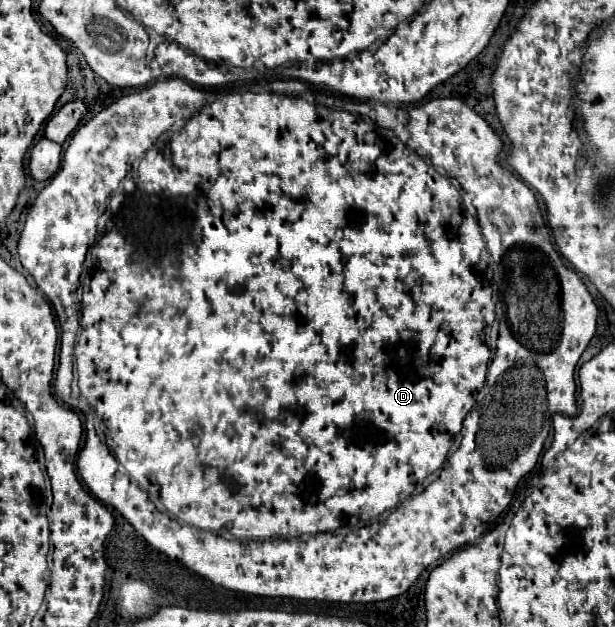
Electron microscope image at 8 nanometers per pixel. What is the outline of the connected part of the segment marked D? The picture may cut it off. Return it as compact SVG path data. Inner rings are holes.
M172 77L172 79L164 79L164 81L158 81L158 83L154 83L154 85L148 85L148 87L144 87L144 89L140 89L140 91L138 91L138 93L134 93L134 95L126 95L126 97L122 97L122 99L118 99L118 101L116 101L116 103L112 103L112 105L110 105L110 107L106 107L106 109L102 109L102 111L100 111L100 113L96 113L96 115L94 115L94 117L92 117L92 119L90 119L90 121L88 121L88 123L86 123L86 125L82 125L82 127L80 127L80 129L78 129L78 131L76 131L76 135L74 135L74 137L72 137L72 139L70 139L70 145L68 145L68 149L66 149L66 153L64 153L64 159L62 159L62 165L60 165L60 171L58 171L58 173L56 173L56 175L54 175L54 177L52 177L52 181L50 181L50 183L48 183L48 185L46 185L46 187L44 187L44 189L42 189L42 191L40 191L40 195L38 195L38 197L36 197L36 201L34 201L34 205L32 205L32 209L30 209L30 213L28 213L28 217L26 217L26 223L24 223L24 229L22 229L22 235L20 235L20 241L18 241L18 255L20 255L20 261L22 261L22 265L24 265L24 269L26 269L26 271L28 271L28 273L30 273L30 275L32 275L32 277L34 277L34 281L36 281L36 285L38 285L38 289L40 289L40 291L42 291L42 293L44 293L44 295L46 295L46 297L48 297L48 301L50 301L50 303L52 303L52 307L54 307L54 311L56 311L56 317L57 317L57 319L58 319L58 321L59 321L59 322L60 322L60 327L61 327L61 329L62 329L62 337L61 337L61 352L60 352L60 365L58 365L58 373L56 373L56 383L54 383L54 385L56 385L56 393L58 393L58 397L60 397L60 399L62 399L62 401L64 401L64 403L68 403L68 407L70 407L70 406L69 406L69 405L72 405L72 407L74 407L74 409L78 409L78 411L82 411L82 413L84 413L84 415L86 415L86 419L88 419L88 421L86 421L86 445L84 445L84 449L82 449L82 451L80 451L80 455L78 455L78 473L80 473L80 475L82 475L82 479L84 479L84 483L86 483L86 485L88 485L88 489L90 489L90 491L92 491L92 493L94 493L94 497L98 497L98 499L100 499L100 501L102 501L102 503L108 503L108 505L112 505L112 507L114 507L114 509L116 509L116 511L120 511L120 513L122 513L122 515L124 515L124 517L126 517L126 521L128 521L128 523L130 523L130 525L132 525L132 527L134 527L134 529L136 529L136 531L138 531L138 533L140 533L140 535L142 535L142 537L144 537L144 539L146 539L146 541L148 541L148 543L150 543L150 545L152 545L152 547L154 547L154 549L158 549L158 551L162 551L162 553L166 553L166 555L168 555L168 557L170 557L170 559L176 559L176 561L180 561L180 563L182 563L182 565L184 565L184 567L188 567L188 569L190 569L190 571L194 571L194 573L198 573L198 575L200 575L200 577L204 577L204 579L208 579L208 581L212 581L212 583L214 583L214 585L220 585L220 587L224 587L224 589L230 589L230 591L240 591L240 593L250 593L250 595L262 595L262 597L292 597L292 599L304 599L304 601L334 601L334 603L374 603L374 601L386 601L386 599L392 599L392 597L398 597L398 595L402 595L402 593L406 593L406 591L408 591L408 589L410 589L410 587L412 587L412 583L414 583L414 581L416 581L416 579L418 579L418 575L420 575L420 573L422 573L422 569L426 569L426 567L430 567L430 565L436 565L436 563L438 563L438 561L444 561L444 559L446 559L446 557L450 557L450 555L452 555L452 553L454 553L454 551L458 551L458 549L462 549L462 547L466 547L466 545L472 545L472 543L474 543L474 541L476 541L476 539L478 539L478 537L480 537L480 535L484 535L484 533L486 533L486 531L488 531L488 529L490 529L490 527L492 527L492 525L494 525L494 523L496 523L496 521L498 521L498 517L500 517L500 515L502 515L502 511L504 511L504 509L506 509L506 507L508 507L508 505L510 505L510 503L512 503L512 497L514 497L514 493L516 493L516 487L518 487L518 483L520 483L520 481L522 481L522 479L524 479L524 477L526 477L526 475L528 475L528 473L530 473L530 471L532 471L532 469L534 469L534 467L536 467L536 463L538 463L538 457L540 457L540 451L542 451L542 449L544 449L544 441L546 441L546 439L548 439L548 433L550 433L550 427L552 427L552 417L554 417L554 415L556 415L556 413L564 413L564 415L574 415L574 413L576 413L576 381L574 381L574 369L576 369L576 363L578 363L578 359L580 359L580 355L582 355L582 353L584 353L584 349L586 349L586 347L588 347L588 343L590 343L590 339L592 339L592 337L594 337L594 333L596 333L596 317L598 317L598 309L596 309L596 303L594 303L594 299L592 299L592 295L590 295L590 293L588 293L588 289L586 289L586 285L584 285L584 283L582 283L582 281L580 281L580 277L578 277L578 275L576 275L576 273L574 273L574 271L572 271L572 269L570 269L570 267L566 267L566 265L564 265L564 261L562 261L562 257L560 257L560 255L558 255L558 251L556 251L556 249L554 249L554 245L552 245L552 243L550 243L550 233L548 233L548 227L546 227L546 223L544 223L544 219L542 219L542 213L540 213L540 207L538 207L538 201L536 201L536 195L534 195L534 191L532 191L532 189L528 189L528 187L526 187L526 185L524 185L524 183L522 183L522 181L520 181L520 179L518 179L518 177L514 177L514 173L510 173L510 171L508 171L508 169L506 169L506 167L502 167L502 165L500 165L500 163L498 163L498 157L500 157L500 153L502 153L502 149L504 149L504 143L502 143L502 139L500 139L500 137L498 137L498 135L496 135L496 133L494 133L494 129L492 129L492 127L490 127L490 125L488 125L488 123L486 123L486 121L484 121L484 119L482 119L482 117L480 117L480 115L478 115L478 113L474 113L474 111L472 111L472 109L470 109L470 107L468 107L468 105L466 105L466 103L462 103L462 101L460 101L460 99L456 99L456 97L448 97L448 99L442 99L442 97L440 97L440 99L432 99L432 101L428 101L428 103L422 103L422 105L410 105L410 107L390 107L390 105L384 105L384 103L362 103L362 101L354 101L354 103L352 103L352 111L358 111L358 113L360 113L360 115L364 115L364 117L368 117L368 119L372 119L372 123L368 123L368 119L364 119L364 117L356 117L356 115L352 115L352 113L348 113L348 111L342 111L342 109L330 109L330 107L324 107L324 105L321 105L321 104L319 104L319 103L317 103L317 102L316 102L316 101L315 101L315 99L314 99L314 101L312 101L312 99L304 99L304 97L300 97L300 95L286 95L286 93L278 93L278 91L276 91L276 89L274 89L274 87L269 87L269 92L273 92L273 93L254 93L254 92L253 92L253 93L250 93L250 91L246 91L246 93L228 93L228 95L224 95L224 97L220 97L220 99L216 99L216 101L212 101L212 103L208 103L208 99L206 99L206 91L205 91L205 90L204 90L204 89L202 89L202 88L201 88L201 89L200 89L200 88L197 88L197 87L194 87L194 85L190 85L190 83L188 83L188 81L184 81L184 79L178 79L178 77ZM420 157L428 157L428 159L430 159L430 161L432 161L432 165L442 165L442 167L444 167L444 169L446 169L446 173L448 173L448 177L454 177L454 179L458 179L458 183L460 183L460 185L462 185L462 189L464 189L464 191L466 191L466 193L470 193L470 195L472 195L472 197L474 197L474 199L472 199L472 205L474 205L474 207L476 207L476 217L478 217L478 221L477 221L477 220L476 220L476 218L475 218L475 217L473 217L473 216L472 216L472 215L468 215L468 211L466 211L466 209L464 209L464 203L462 203L462 197L460 197L460 193L458 193L458 189L456 189L456 187L454 187L454 185L452 185L452 183L450 183L450 181L448 181L448 179L446 179L446 177L444 177L444 175L440 175L440 173L438 173L438 171L436 171L436 169L434 169L434 167L432 167L432 165L428 165L428 163L424 163L424 159L420 159ZM102 213L104 213L104 217L102 217L102 219L100 219L100 227L98 227L98 237L96 237L96 221L98 221L98 217L100 217L100 215L102 215ZM158 229L160 229L160 231L164 231L164 239L156 239L156 231L158 231ZM503 261L504 261L504 263L510 263L510 265L506 265L506 281L504 281L504 283L502 283L502 284L504 284L504 285L506 285L506 289L504 289L504 293L502 293L502 305L498 305L498 309L496 309L496 313L495 313L495 305L494 305L494 304L495 304L495 302L494 302L494 301L493 301L493 292L492 292L492 288L491 288L491 284L493 284L493 283L492 283L492 280L493 280L493 276L494 276L494 275L497 275L497 276L504 276L504 275L505 275L505 274L502 274L502 272L501 272L501 271L502 271L502 269L503 269L503 266L504 266L504 265L503 265ZM83 276L84 276L84 279L83 279L83 283L82 283L82 298L79 298L79 299L78 299L78 296L77 296L77 291L78 291L78 287L80 287L80 283L81 283L81 281L82 281L82 277L83 277ZM496 315L498 315L498 319L500 319L500 335L498 335L498 349L496 349L496 355L494 355L494 359L492 359L492 365L490 365L490 367L488 367L488 361L490 361L490 347L488 347L488 341L490 341L490 329L492 329L492 323L494 323L494 321L495 321L495 319L496 319ZM462 421L464 421L464 431L462 431L462 443L460 443L460 447L458 447L458 451L456 451L456 453L452 453L452 455L450 455L450 457L448 457L448 461L446 461L446 465L444 465L444 469L442 469L442 471L440 471L440 477L438 477L438 479L436 479L436 481L434 481L434 483L430 483L430 485L428 485L428 487L426 487L426 489L424 489L424 491L422 491L422 493L420 493L420 495L416 495L416 497L408 497L408 495L412 495L412 491L414 491L414 489L416 489L416 485L418 485L418 483L422 483L422 481L424 481L424 479L426 479L426 477L428 477L428 475L432 475L432 473L434 473L434 471L436 471L436 469L438 469L438 467L440 467L440 465L442 465L442 463L444 463L444 459L446 459L446 455L448 455L448 451L450 451L450 447L452 447L452 441L454 441L454 437L456 437L456 435L458 435L458 433L460 433L460 429L462 429Z

